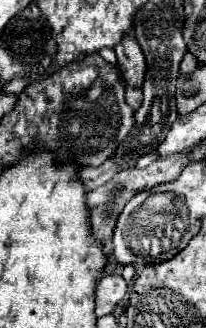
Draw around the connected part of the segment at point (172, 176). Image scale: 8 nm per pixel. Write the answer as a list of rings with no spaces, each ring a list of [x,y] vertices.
[[[188,152],[172,154],[170,158],[156,160],[154,164],[150,164],[150,166],[144,168],[144,170],[140,170],[140,168],[122,170],[122,172],[118,172],[110,182],[106,182],[106,186],[100,186],[100,188],[88,192],[88,194],[86,194],[86,206],[88,206],[88,210],[90,210],[92,236],[94,236],[100,244],[106,244],[108,240],[112,240],[112,236],[114,236],[114,226],[116,226],[118,214],[122,212],[122,206],[124,206],[132,196],[136,196],[136,194],[142,192],[142,190],[148,190],[148,188],[152,188],[152,186],[156,186],[156,184],[162,184],[162,182],[176,180],[186,164],[188,164]]]

